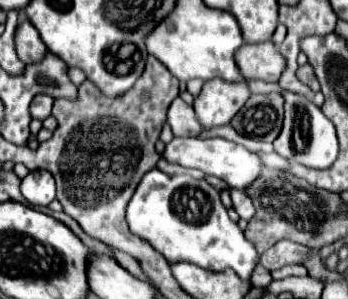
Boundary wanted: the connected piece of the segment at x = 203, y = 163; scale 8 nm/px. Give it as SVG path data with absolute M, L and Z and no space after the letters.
M174 137L162 157L168 163L178 163L182 167L194 167L194 169L202 169L208 175L216 175L222 181L228 183L228 187L238 187L238 189L246 189L250 183L254 183L258 177L262 177L262 169L264 169L264 161L260 159L260 155L248 151L246 147L232 143L228 139L194 139L194 137Z

